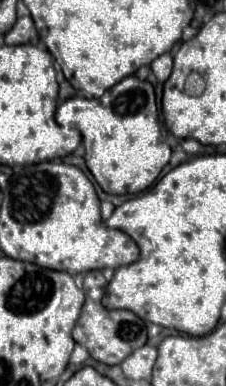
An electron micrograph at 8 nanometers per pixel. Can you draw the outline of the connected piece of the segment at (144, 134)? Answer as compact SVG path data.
M135 75L125 77L111 89L109 105L103 105L101 99L92 103L92 99L72 97L59 105L55 120L59 125L69 125L81 131L87 167L105 193L127 195L145 191L157 181L161 169L169 163L171 147L159 122L153 85Z

